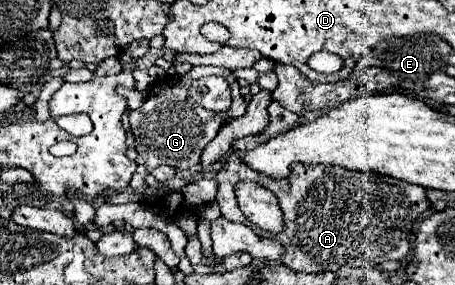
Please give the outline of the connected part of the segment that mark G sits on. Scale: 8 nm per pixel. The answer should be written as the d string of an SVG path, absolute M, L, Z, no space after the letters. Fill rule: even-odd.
M207 66L192 67L188 74L184 76L166 76L154 82L148 98L144 100L144 104L130 112L130 128L136 140L136 164L138 170L134 172L132 180L130 180L130 188L136 192L144 192L144 176L150 174L156 166L172 166L176 170L186 170L186 168L194 168L200 164L200 154L204 150L204 146L218 134L220 126L232 118L240 118L246 112L246 100L240 94L240 86L234 74L224 72L226 68L217 66L208 66L209 75L228 76L230 88L232 88L232 106L230 110L226 110L226 114L210 114L208 110L197 106L194 110L186 110L186 98L188 90L192 83L200 78L207 76ZM219 70L219 74L216 74Z

